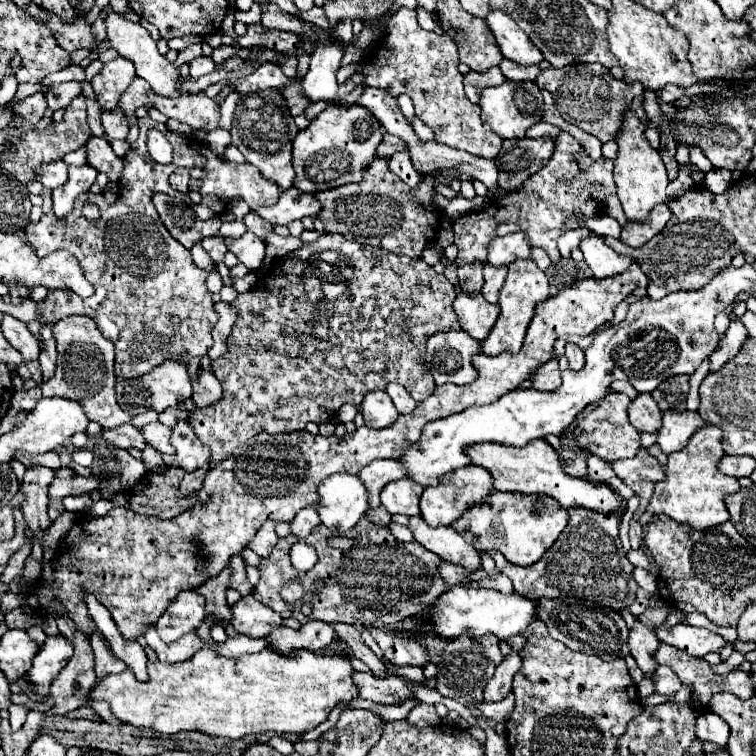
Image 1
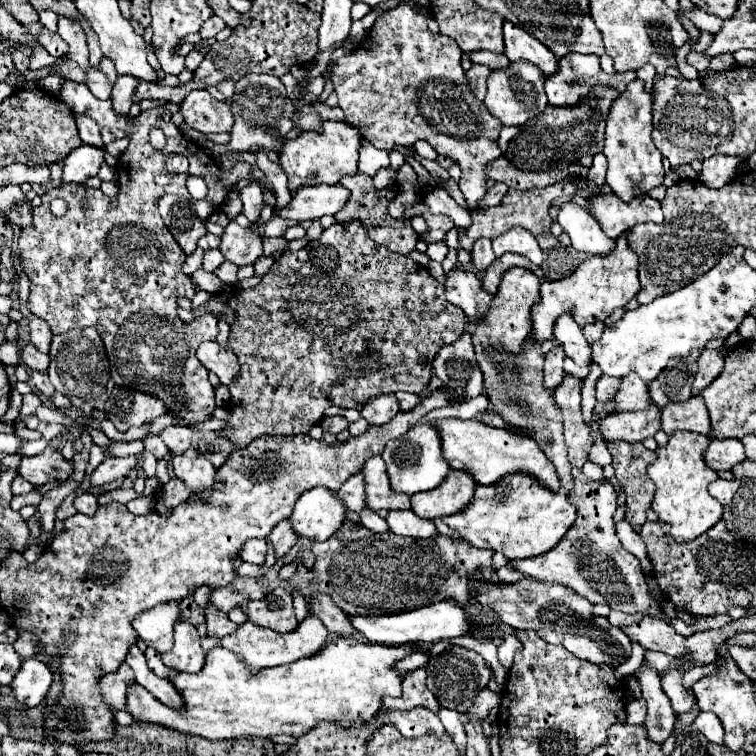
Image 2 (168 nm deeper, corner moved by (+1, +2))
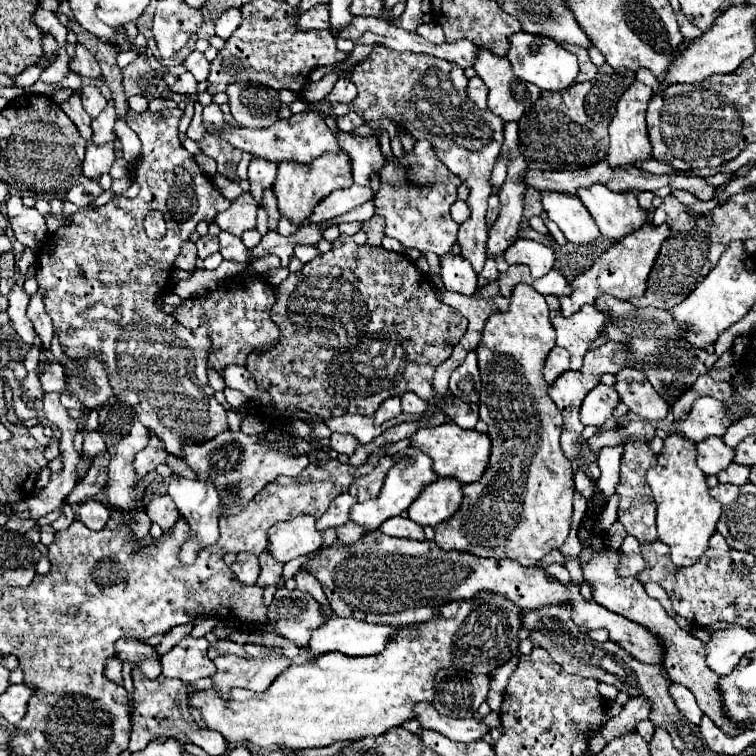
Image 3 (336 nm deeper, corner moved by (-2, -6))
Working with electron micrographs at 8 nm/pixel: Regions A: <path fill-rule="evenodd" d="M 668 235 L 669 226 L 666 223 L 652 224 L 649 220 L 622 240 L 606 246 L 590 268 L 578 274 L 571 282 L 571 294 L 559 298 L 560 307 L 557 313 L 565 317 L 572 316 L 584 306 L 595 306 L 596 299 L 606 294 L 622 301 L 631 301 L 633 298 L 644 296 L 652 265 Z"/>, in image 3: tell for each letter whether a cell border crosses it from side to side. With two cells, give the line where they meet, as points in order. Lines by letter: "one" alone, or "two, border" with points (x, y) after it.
A: one

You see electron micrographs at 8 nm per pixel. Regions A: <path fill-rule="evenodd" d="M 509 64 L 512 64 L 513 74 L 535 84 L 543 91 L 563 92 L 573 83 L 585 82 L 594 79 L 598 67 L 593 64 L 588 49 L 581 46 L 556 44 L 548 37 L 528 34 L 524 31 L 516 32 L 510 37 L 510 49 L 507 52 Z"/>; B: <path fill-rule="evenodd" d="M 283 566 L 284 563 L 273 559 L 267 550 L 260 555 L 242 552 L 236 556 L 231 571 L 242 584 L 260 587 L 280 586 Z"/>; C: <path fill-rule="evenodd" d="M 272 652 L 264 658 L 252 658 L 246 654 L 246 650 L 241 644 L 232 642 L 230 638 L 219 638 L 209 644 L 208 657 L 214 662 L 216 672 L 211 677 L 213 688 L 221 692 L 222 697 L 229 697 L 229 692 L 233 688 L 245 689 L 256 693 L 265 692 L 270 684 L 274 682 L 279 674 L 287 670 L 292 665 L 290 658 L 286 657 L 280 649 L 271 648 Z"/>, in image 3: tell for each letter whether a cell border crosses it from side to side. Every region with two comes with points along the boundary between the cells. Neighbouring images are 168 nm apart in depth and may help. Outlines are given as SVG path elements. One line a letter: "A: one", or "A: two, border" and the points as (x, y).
A: two, border (566, 46), (576, 57), (578, 64), (575, 82)
B: two, border (258, 555), (260, 570), (256, 576), (256, 584)
C: two, border (248, 657), (223, 654), (218, 655), (212, 660)

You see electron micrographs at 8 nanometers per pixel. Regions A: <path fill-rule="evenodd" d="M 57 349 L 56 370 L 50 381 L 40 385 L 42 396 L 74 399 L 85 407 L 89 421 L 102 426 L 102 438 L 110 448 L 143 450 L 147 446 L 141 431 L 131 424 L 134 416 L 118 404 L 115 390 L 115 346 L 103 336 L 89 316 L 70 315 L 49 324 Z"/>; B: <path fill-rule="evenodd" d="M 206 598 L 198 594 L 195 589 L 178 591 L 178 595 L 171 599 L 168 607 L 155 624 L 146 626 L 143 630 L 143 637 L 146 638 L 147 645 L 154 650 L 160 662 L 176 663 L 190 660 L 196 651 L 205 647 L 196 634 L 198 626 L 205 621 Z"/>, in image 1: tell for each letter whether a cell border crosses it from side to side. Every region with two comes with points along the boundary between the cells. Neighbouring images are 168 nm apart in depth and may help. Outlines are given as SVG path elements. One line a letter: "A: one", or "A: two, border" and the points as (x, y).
A: two, border (130, 423), (125, 422), (114, 427), (102, 428)
B: two, border (155, 624), (158, 634), (167, 642), (173, 641), (185, 633), (195, 633)

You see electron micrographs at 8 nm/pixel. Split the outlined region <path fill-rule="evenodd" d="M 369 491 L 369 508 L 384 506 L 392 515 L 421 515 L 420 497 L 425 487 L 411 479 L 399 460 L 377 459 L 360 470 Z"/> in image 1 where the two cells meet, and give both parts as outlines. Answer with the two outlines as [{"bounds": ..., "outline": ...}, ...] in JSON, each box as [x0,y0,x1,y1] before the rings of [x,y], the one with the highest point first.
[{"bounds":[359,459,411,510],"outline":[[[394,459],[374,460],[360,470],[359,476],[369,491],[369,508],[374,510],[382,505],[380,494],[386,484],[392,481],[411,479],[409,472],[401,466],[400,461]]]},{"bounds":[380,479,425,516],"outline":[[[402,479],[389,482],[380,494],[381,506],[384,506],[392,515],[405,516],[421,515],[420,497],[425,487],[413,479]]]}]

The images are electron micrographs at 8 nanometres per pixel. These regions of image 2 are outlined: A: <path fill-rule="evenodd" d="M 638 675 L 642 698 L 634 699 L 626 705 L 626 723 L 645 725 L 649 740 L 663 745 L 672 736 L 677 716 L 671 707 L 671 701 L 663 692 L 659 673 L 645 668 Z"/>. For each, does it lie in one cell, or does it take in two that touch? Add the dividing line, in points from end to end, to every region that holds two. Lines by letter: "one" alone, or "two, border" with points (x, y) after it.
A: two, border (642, 696), (645, 702), (644, 724)

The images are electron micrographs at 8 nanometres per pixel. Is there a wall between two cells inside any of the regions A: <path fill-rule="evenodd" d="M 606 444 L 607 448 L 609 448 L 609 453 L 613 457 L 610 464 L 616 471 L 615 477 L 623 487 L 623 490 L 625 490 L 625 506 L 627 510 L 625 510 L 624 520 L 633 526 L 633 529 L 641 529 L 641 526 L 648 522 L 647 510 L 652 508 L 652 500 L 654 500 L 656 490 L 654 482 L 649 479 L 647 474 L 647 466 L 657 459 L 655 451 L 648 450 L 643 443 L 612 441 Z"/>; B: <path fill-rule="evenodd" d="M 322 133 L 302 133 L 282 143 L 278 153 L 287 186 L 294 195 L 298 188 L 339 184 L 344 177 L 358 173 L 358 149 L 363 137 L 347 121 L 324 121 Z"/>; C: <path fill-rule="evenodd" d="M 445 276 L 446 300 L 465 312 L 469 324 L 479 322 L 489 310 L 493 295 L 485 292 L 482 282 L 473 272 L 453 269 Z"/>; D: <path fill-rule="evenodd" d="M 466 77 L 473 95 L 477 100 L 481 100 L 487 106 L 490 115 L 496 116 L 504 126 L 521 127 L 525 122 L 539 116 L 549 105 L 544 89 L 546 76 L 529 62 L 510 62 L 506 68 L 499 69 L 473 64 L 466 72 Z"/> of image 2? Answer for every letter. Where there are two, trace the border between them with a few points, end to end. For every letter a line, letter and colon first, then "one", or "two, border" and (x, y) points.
A: one
B: one
C: one
D: two, border (491, 69), (486, 78), (486, 93), (482, 100)

